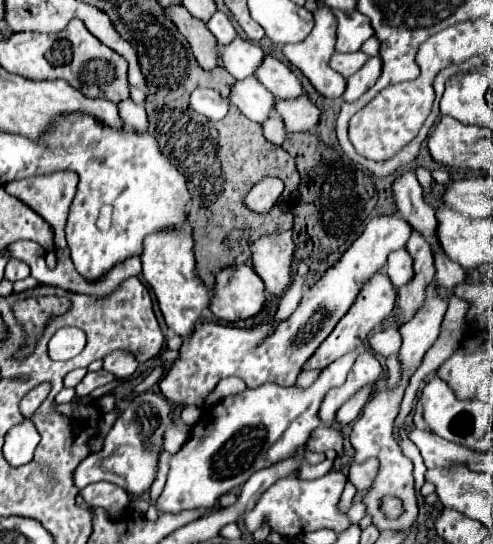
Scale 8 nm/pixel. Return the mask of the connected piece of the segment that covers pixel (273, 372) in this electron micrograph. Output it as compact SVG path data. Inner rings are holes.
M399 213L371 219L365 231L343 253L341 261L335 263L303 295L297 311L287 321L279 323L273 335L269 335L271 323L253 329L237 329L219 323L205 323L205 327L195 327L193 335L183 341L177 361L165 371L165 377L159 381L163 397L181 405L203 407L205 397L215 389L219 379L231 375L241 377L247 387L259 387L263 383L295 385L305 361L315 353L323 339L335 329L337 321L353 305L361 283L387 263L387 255L391 251L405 247L411 231L411 225Z

